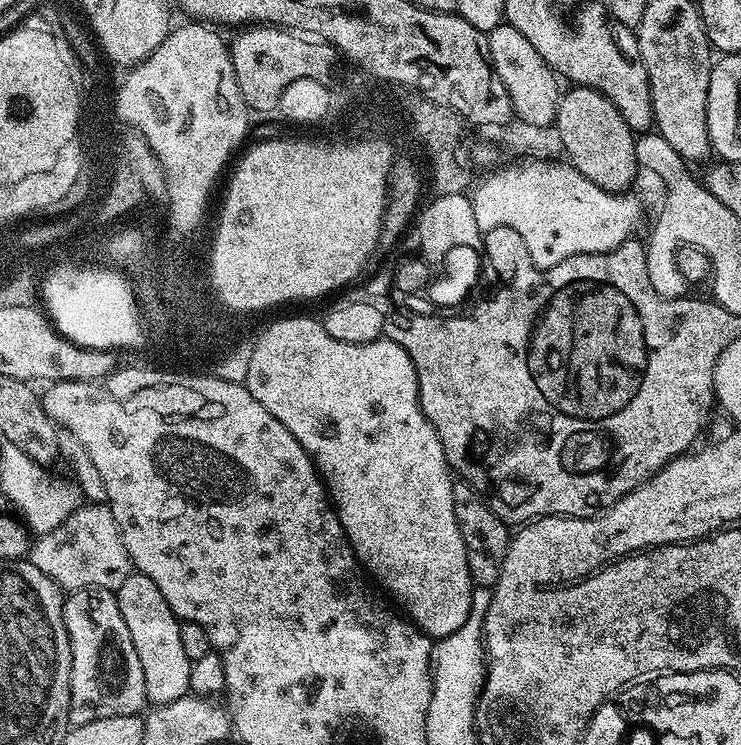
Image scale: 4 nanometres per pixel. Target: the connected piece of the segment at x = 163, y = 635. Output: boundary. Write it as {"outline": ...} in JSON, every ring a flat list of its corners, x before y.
{"outline":[[133,570,126,582,122,582,122,586,115,589,115,594,118,610,122,610,126,630,130,630,134,651,138,654,138,662,142,666,145,701,149,705,159,706,178,702,178,698,189,695,193,661,186,658,180,633,181,621,176,619,174,610,170,610,170,602,162,598,162,590,158,590,158,586,154,586,153,580,146,578,146,574]]}

